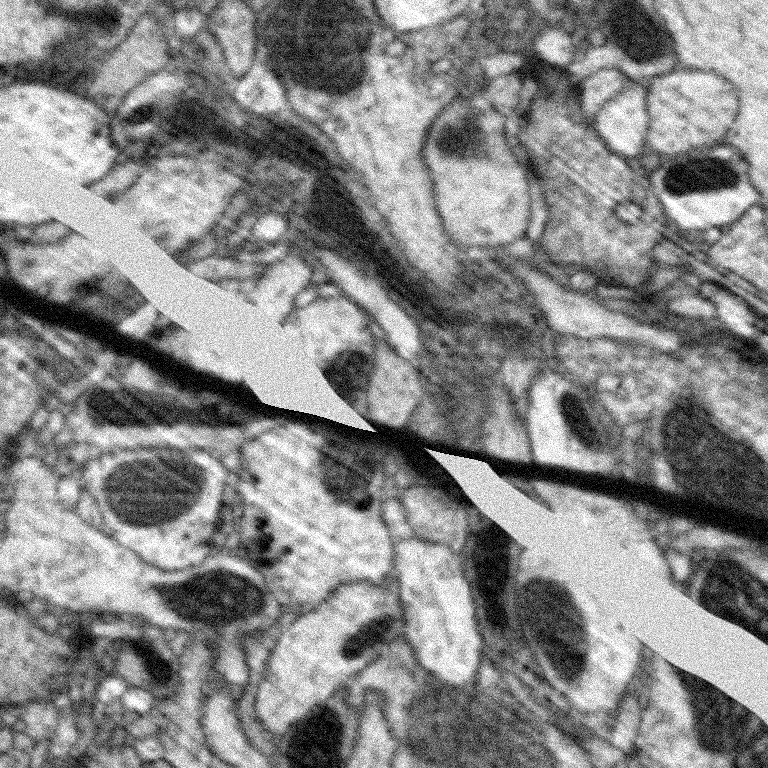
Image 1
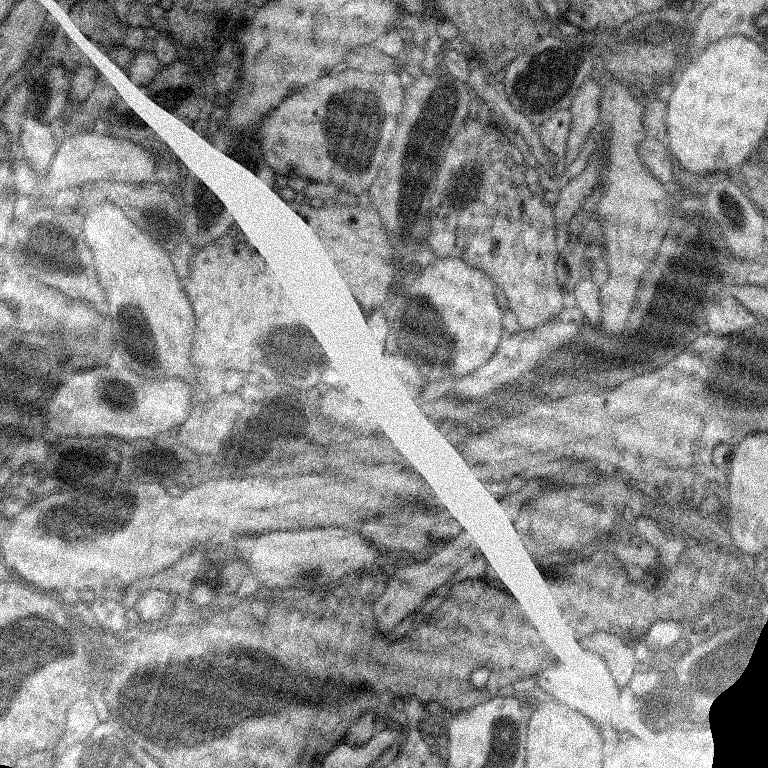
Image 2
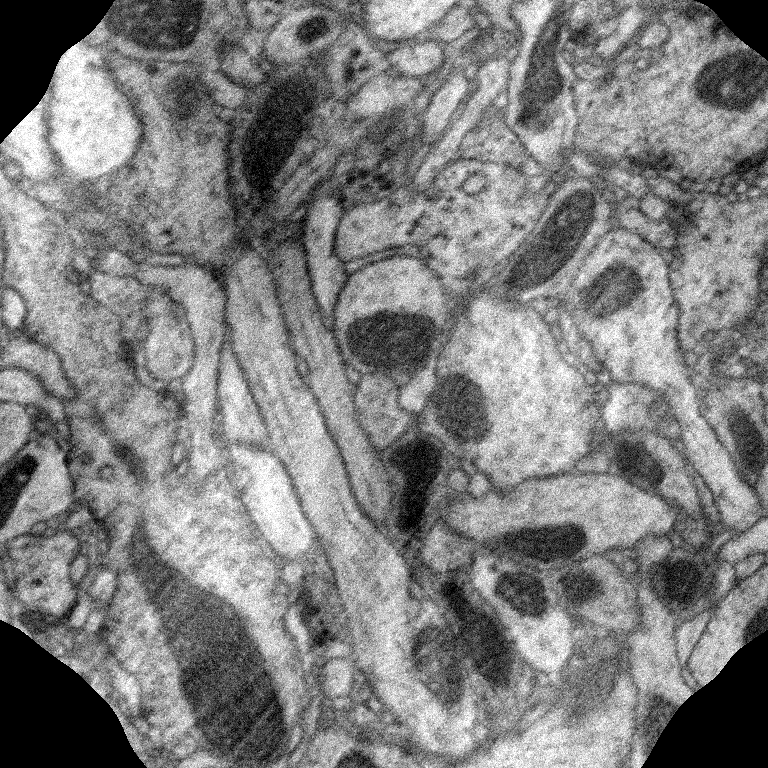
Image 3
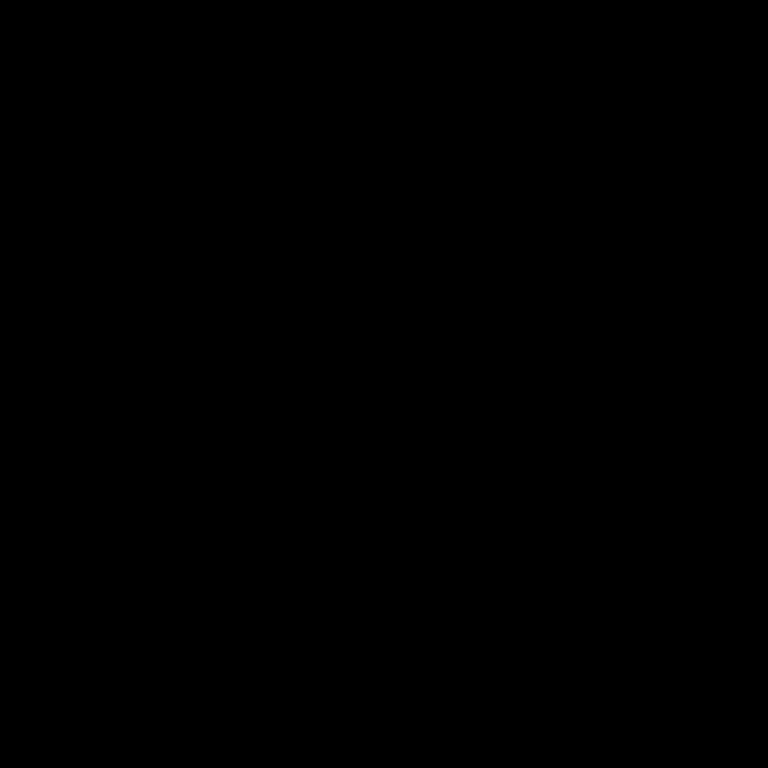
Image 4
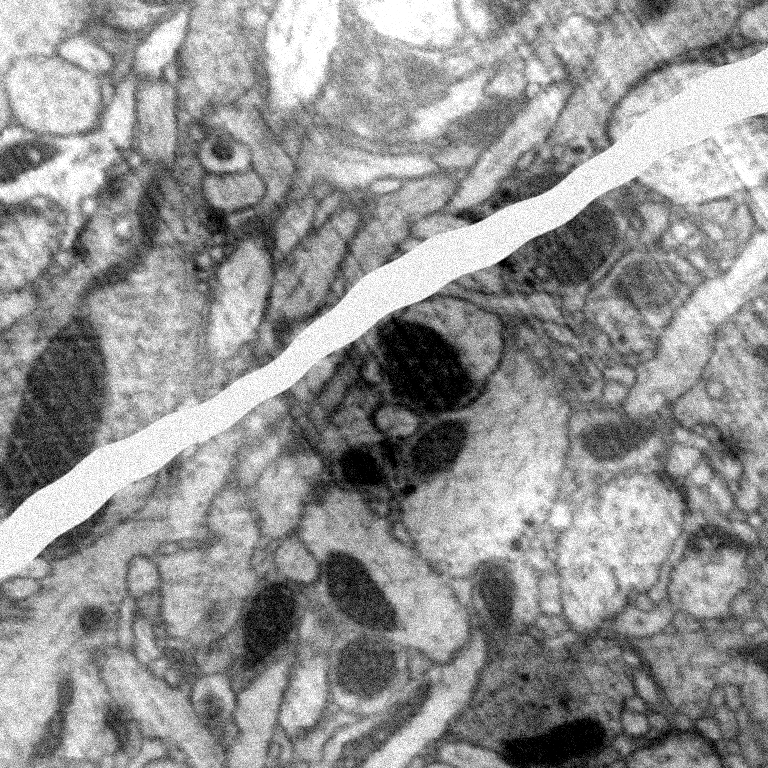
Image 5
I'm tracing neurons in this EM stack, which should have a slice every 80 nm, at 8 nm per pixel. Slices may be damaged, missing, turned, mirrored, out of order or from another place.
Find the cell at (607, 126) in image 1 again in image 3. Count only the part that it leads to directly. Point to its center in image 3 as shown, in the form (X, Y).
(9, 385)

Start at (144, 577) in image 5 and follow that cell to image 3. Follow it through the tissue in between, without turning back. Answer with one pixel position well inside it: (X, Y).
(337, 676)

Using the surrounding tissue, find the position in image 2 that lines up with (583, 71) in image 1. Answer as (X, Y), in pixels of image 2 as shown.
(638, 642)

